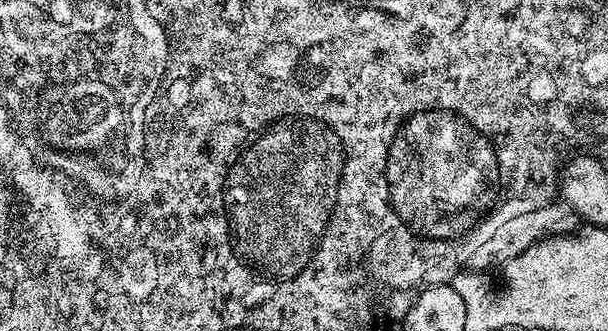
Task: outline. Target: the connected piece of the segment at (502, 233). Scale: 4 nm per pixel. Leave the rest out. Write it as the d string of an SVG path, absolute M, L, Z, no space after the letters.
M556 199L540 210L531 210L522 215L511 214L502 223L498 219L485 219L474 231L474 239L470 242L472 249L468 249L467 268L472 271L487 271L490 263L502 263L514 259L522 255L522 251L534 247L540 241L547 240L548 237L569 236L568 224L581 224L581 221L582 218L577 213L573 213L567 204Z

